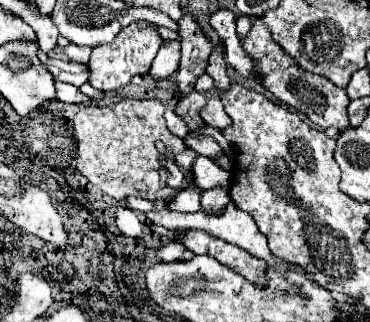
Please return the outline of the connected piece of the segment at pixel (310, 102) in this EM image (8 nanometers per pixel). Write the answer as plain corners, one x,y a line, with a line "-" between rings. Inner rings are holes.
251,17
251,31
241,39
243,51
253,59
255,63
255,75
259,77
259,83
279,101
285,105
291,105
299,111
303,111
315,125
319,125
321,129
327,127
337,127
339,131
349,127
347,121
347,105
349,105
349,97
345,93
345,89
335,87
331,81
303,71
271,37
271,31
267,29
267,25
263,23
261,17

